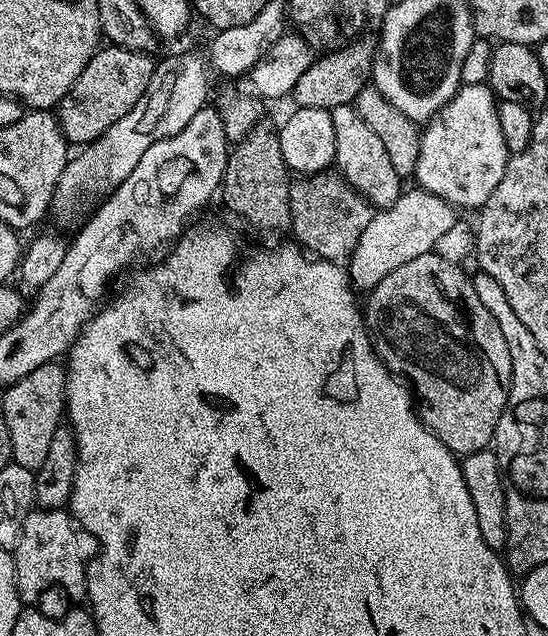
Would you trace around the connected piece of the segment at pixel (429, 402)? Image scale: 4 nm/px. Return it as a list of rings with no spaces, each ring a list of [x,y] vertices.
[[[436,253],[415,257],[415,261],[407,261],[407,265],[399,265],[399,269],[387,273],[387,277],[378,281],[373,290],[368,292],[369,304],[364,304],[363,307],[365,325],[370,332],[375,333],[375,346],[382,363],[390,371],[408,380],[411,384],[412,394],[415,396],[415,410],[421,416],[422,423],[458,457],[486,450],[493,443],[493,434],[499,425],[499,417],[507,405],[507,397],[511,389],[511,349],[507,349],[507,340],[503,337],[503,329],[499,329],[499,321],[495,321],[495,317],[491,317],[487,305],[483,305],[483,301],[479,301],[479,293],[475,293],[472,278],[468,274],[465,276],[461,270],[462,268],[458,264],[447,261],[442,255]]]

